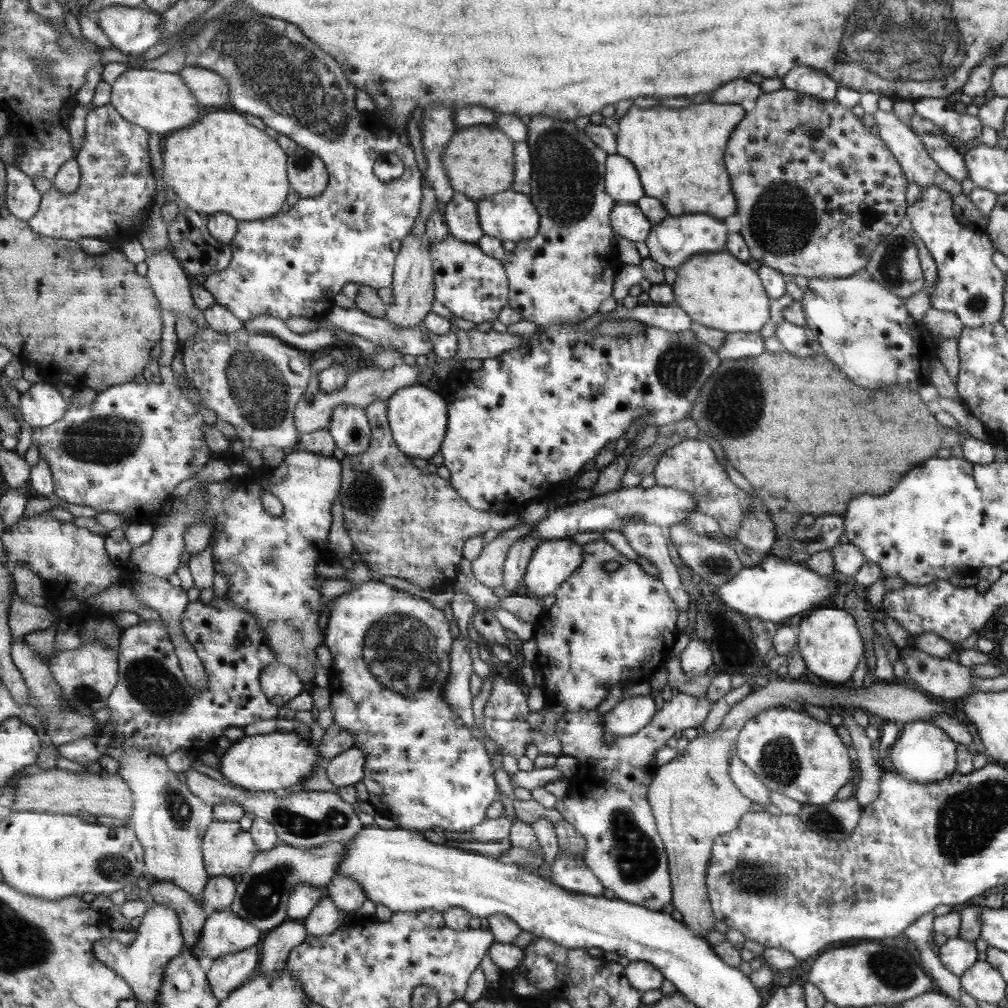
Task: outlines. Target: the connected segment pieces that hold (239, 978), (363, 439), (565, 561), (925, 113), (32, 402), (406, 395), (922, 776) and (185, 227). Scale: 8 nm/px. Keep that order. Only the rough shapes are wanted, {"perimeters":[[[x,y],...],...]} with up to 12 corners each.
{"perimeters":[[[258,947],[214,959],[210,988],[235,991],[258,968]],[[362,408],[334,409],[329,433],[346,455],[366,452],[372,425]],[[552,539],[532,550],[522,581],[541,601],[581,566],[582,547]],[[922,98],[915,112],[963,145],[981,136],[977,116],[947,98]],[[38,382],[21,394],[32,427],[60,422],[70,404],[56,385]],[[405,386],[387,408],[406,456],[429,460],[448,426],[443,392]],[[908,722],[885,767],[919,784],[956,772],[956,743]],[[183,206],[168,246],[190,279],[229,267],[232,247]]]}

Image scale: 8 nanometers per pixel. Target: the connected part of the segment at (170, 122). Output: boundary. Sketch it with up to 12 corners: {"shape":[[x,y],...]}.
{"shape":[[131,65],[111,103],[161,136],[200,121],[179,73]]}

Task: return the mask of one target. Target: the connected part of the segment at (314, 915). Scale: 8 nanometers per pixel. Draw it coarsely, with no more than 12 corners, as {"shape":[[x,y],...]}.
{"shape":[[325,893],[302,921],[308,935],[322,937],[343,927],[346,911]]}

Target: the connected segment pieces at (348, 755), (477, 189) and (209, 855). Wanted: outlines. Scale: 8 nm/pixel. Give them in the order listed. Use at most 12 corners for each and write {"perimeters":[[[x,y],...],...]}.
{"perimeters":[[[352,747],[332,758],[326,774],[334,787],[363,780],[364,751]],[[496,123],[455,132],[442,154],[455,193],[512,190],[516,144]],[[214,817],[201,847],[211,877],[244,874],[260,851],[239,822]]]}

